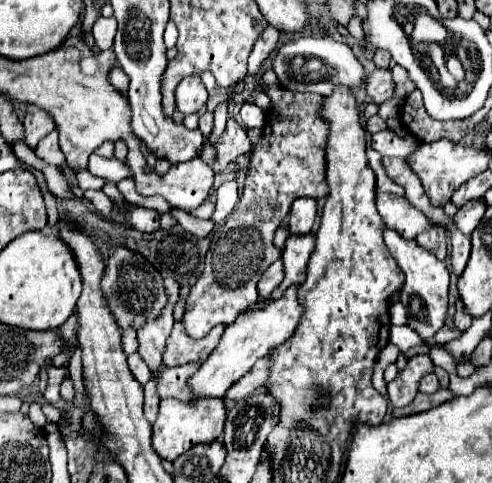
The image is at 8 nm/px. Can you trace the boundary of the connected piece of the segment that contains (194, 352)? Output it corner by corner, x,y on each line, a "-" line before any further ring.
175,320
173,332
167,340
163,362
167,366
179,366
179,364
189,364
189,362
205,362
207,356
215,350
223,330
225,330
225,326
217,324
215,328
211,328
211,332
207,336
195,340
191,336
187,336
187,332
183,332
183,324
179,324

